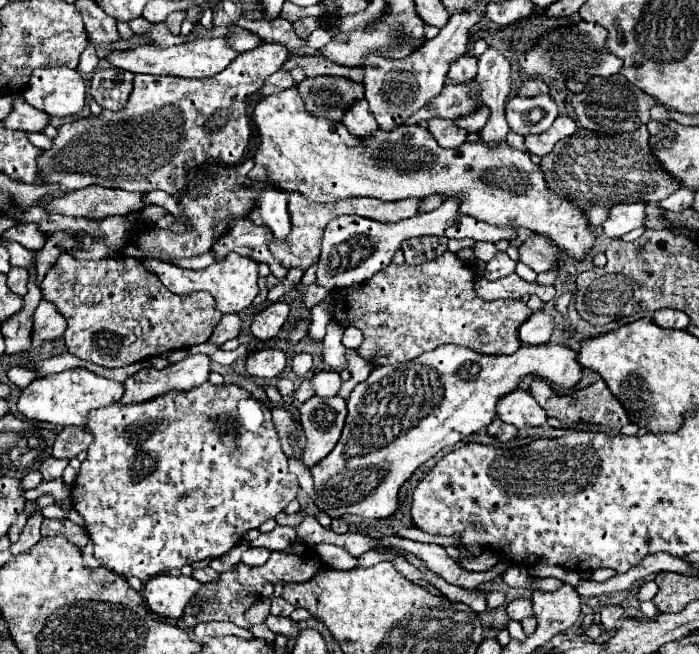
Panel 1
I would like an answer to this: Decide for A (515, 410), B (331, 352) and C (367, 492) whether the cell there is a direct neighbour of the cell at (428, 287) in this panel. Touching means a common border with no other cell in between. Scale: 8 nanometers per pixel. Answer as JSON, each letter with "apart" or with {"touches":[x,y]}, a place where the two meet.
{"A":"apart","B":{"touches":[338,322]},"C":{"touches":[447,343]}}

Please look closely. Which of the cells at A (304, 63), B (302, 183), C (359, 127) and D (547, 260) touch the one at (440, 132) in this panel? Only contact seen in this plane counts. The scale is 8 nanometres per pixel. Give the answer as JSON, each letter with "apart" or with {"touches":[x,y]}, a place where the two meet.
{"A":"apart","B":{"touches":[441,144]},"C":"apart","D":"apart"}

